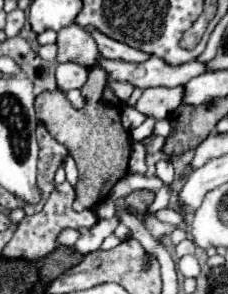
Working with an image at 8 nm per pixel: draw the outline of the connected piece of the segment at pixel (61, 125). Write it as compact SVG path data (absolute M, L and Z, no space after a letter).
M93 69L89 73L87 83L83 85L81 93L85 97L85 107L75 109L71 101L65 97L63 91L45 91L37 95L35 99L35 111L37 119L45 123L51 137L63 143L69 153L73 155L79 179L75 185L75 211L93 209L101 201L105 201L113 189L113 185L123 179L129 171L129 153L131 153L131 139L129 131L125 131L121 123L121 113L113 105L105 105L103 101L103 89L105 89L107 75L101 69Z

